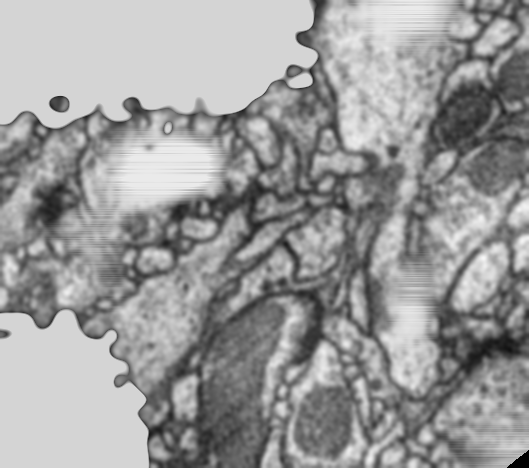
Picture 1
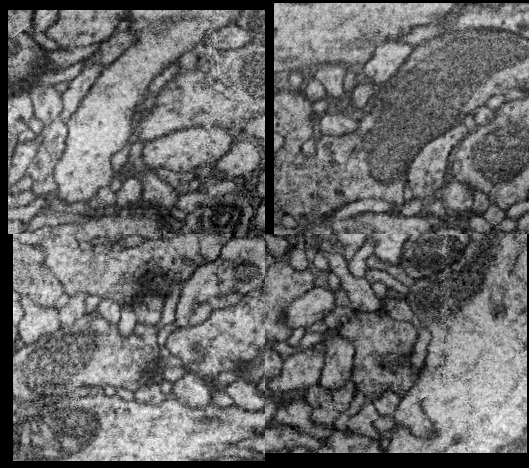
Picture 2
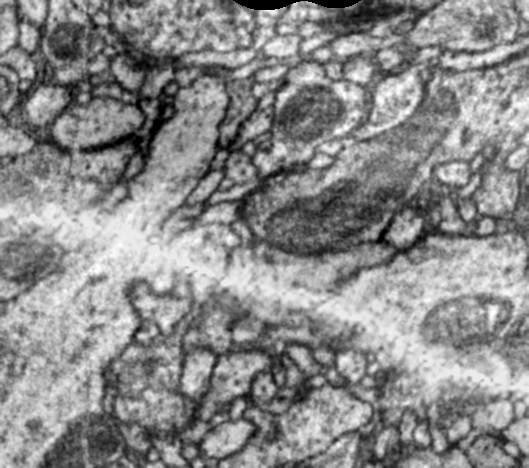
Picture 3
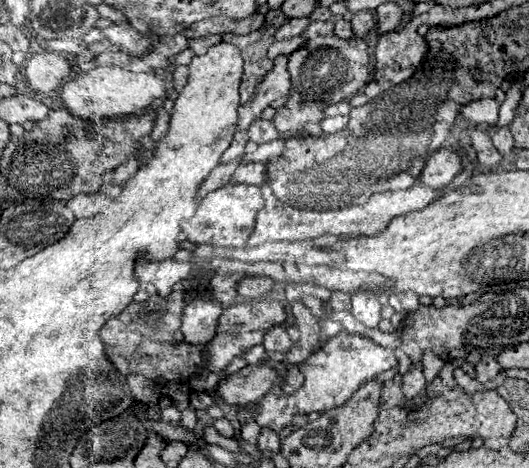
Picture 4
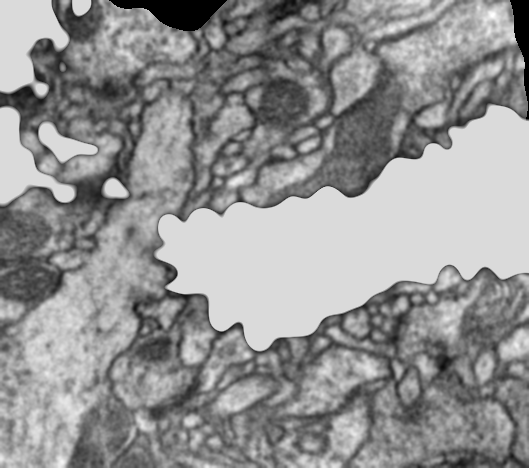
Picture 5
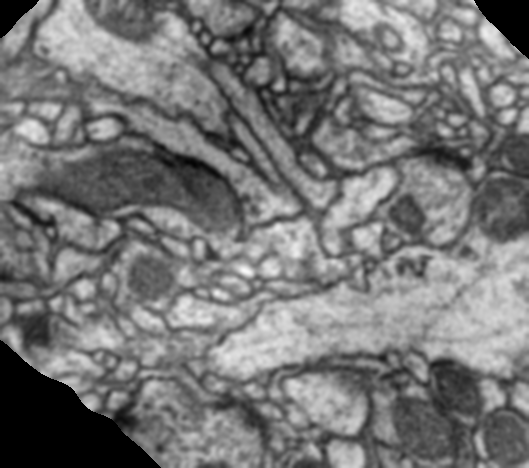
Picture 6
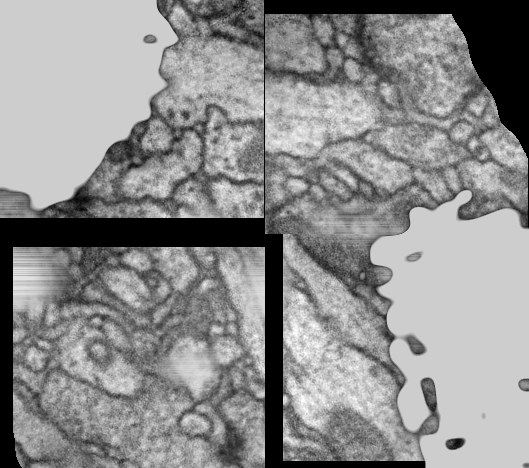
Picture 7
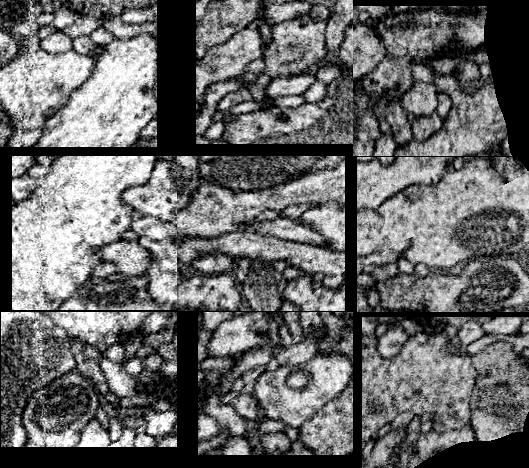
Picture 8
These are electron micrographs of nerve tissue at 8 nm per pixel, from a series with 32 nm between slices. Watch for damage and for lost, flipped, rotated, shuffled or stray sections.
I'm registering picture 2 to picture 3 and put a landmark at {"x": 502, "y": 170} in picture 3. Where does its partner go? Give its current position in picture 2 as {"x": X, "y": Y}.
{"x": 286, "y": 131}

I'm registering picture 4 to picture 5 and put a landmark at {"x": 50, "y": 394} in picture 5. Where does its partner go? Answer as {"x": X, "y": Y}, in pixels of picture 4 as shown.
{"x": 30, "y": 342}

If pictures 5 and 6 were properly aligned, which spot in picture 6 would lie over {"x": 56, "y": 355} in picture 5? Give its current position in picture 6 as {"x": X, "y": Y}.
{"x": 501, "y": 318}

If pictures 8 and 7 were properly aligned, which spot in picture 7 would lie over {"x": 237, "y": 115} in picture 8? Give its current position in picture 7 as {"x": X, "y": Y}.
{"x": 324, "y": 197}

